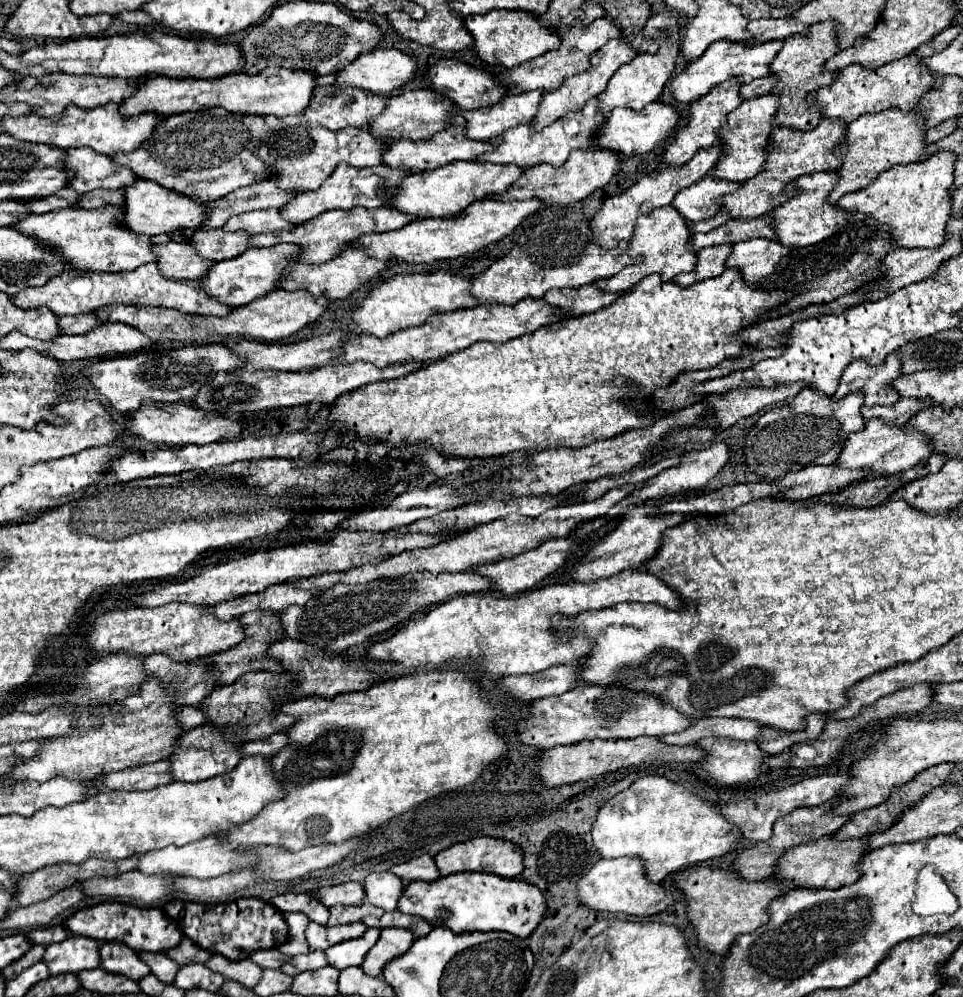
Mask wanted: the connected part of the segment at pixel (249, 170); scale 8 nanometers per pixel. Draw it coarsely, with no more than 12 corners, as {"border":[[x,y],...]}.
{"border":[[165,116],[133,152],[135,176],[195,202],[263,182],[261,116]]}

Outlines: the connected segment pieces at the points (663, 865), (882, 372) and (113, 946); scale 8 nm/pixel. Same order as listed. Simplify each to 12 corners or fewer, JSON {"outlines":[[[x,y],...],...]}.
{"outlines":[[[661,776],[607,800],[601,858],[651,882],[741,840],[713,802]],[[899,354],[879,366],[855,360],[833,400],[863,392],[865,406],[891,406],[889,384],[901,376]],[[103,942],[101,968],[141,980],[143,960],[119,942]]]}

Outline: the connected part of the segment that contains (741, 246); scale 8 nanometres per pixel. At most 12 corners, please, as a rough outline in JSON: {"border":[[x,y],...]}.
{"border":[[777,240],[733,246],[725,268],[747,284],[769,276],[789,252]]}

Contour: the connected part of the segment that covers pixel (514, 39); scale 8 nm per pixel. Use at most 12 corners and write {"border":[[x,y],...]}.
{"border":[[527,12],[467,16],[473,52],[513,68],[559,48],[559,36]]}

